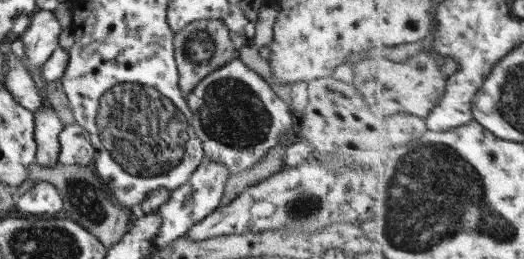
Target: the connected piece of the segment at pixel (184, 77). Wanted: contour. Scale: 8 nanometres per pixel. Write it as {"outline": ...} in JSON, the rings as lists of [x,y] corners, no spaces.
{"outline":[[[197,19],[188,23],[173,34],[172,46],[178,73],[178,88],[183,100],[200,79],[237,57],[237,49],[231,43],[227,28],[218,19]]]}

